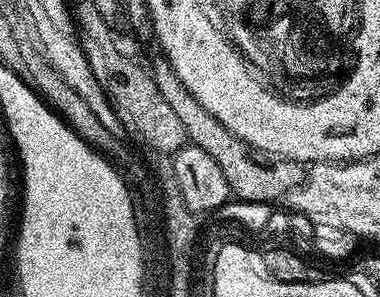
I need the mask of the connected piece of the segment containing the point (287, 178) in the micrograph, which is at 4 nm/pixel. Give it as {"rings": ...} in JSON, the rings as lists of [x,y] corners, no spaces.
{"rings":[[[157,58],[153,64],[150,64],[150,71],[159,92],[166,98],[166,101],[170,102],[171,109],[178,114],[179,121],[185,127],[187,139],[193,145],[206,150],[207,154],[210,154],[215,162],[218,162],[223,177],[229,183],[231,195],[237,201],[266,204],[277,202],[276,200],[283,201],[304,181],[306,168],[298,160],[276,158],[268,162],[272,164],[263,164],[262,161],[255,160],[255,158],[260,158],[254,155],[253,149],[234,134],[230,134],[230,130],[226,130],[226,126],[222,126],[222,122],[218,122],[218,118],[214,118],[214,114],[210,114],[210,110],[204,109],[198,102],[198,98],[189,94],[186,86],[182,86],[178,74],[174,74],[168,60]]]}

